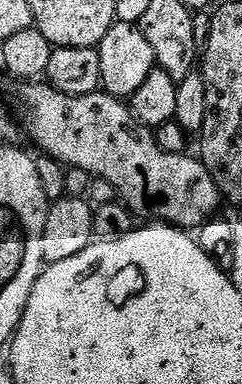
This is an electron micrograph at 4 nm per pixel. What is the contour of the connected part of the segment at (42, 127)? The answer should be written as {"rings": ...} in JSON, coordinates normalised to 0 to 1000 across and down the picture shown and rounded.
{"rings":[[[116,219],[99,234],[99,286],[116,294],[107,349],[219,422],[244,422],[306,443],[347,443],[384,464],[417,464],[471,479],[492,523],[550,560],[583,557],[595,573],[640,573],[686,589],[736,589],[781,604],[822,602],[855,578],[897,565],[917,518],[868,448],[851,448],[822,409],[777,411],[773,398],[707,401],[645,372],[632,341],[587,326],[545,299],[525,263],[475,255],[463,245],[401,240],[355,250],[289,250],[240,240],[211,219]]]}

